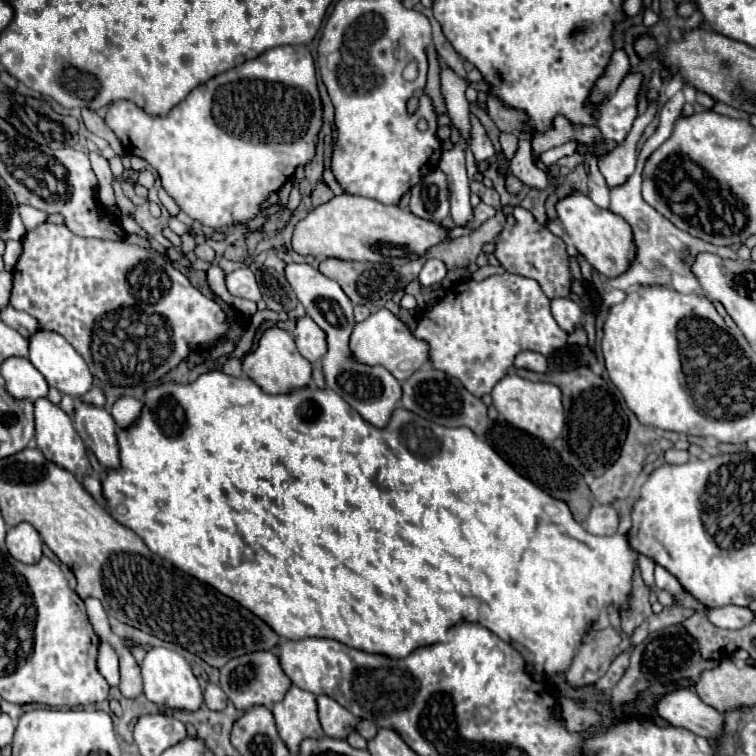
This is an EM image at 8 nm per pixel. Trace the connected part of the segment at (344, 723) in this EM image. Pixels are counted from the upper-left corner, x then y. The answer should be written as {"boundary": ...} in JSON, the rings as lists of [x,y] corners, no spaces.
{"boundary":[[[327,695],[317,697],[317,707],[319,707],[319,721],[327,737],[347,739],[347,735],[355,729],[359,721],[351,711],[347,711]]]}

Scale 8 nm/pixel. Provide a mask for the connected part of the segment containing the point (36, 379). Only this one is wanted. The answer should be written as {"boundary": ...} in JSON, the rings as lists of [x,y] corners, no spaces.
{"boundary":[[[21,357],[5,359],[5,363],[1,365],[1,375],[7,383],[7,391],[15,399],[37,401],[37,399],[47,397],[47,391],[49,391],[47,381],[31,365],[29,359],[21,359]]]}

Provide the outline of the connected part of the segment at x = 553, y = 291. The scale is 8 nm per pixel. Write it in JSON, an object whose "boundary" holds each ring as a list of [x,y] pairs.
{"boundary":[[[515,207],[515,219],[517,225],[505,227],[499,235],[495,257],[501,261],[505,271],[517,273],[531,277],[539,281],[541,289],[549,299],[555,297],[567,297],[569,295],[569,283],[571,283],[571,273],[569,273],[569,255],[565,253],[565,243],[561,237],[555,237],[547,227],[535,223],[533,215],[525,211],[523,207]]]}

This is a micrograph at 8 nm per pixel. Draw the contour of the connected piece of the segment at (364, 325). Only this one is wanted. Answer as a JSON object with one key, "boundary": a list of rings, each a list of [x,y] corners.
{"boundary":[[[379,309],[369,319],[355,325],[349,339],[351,359],[363,365],[383,365],[397,381],[407,381],[423,363],[429,359],[429,345],[425,341],[413,339],[411,331],[387,309]]]}

